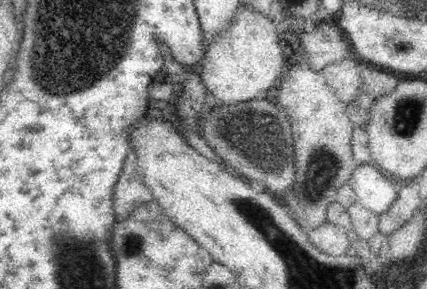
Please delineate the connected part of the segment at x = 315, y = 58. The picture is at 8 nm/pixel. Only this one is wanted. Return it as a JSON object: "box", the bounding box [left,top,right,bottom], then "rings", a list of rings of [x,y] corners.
{"box":[300,20,355,72],"rings":[[[330,20],[317,22],[315,30],[300,35],[307,53],[305,57],[309,58],[309,66],[314,71],[321,72],[327,65],[355,57],[351,43],[342,36]]]}

